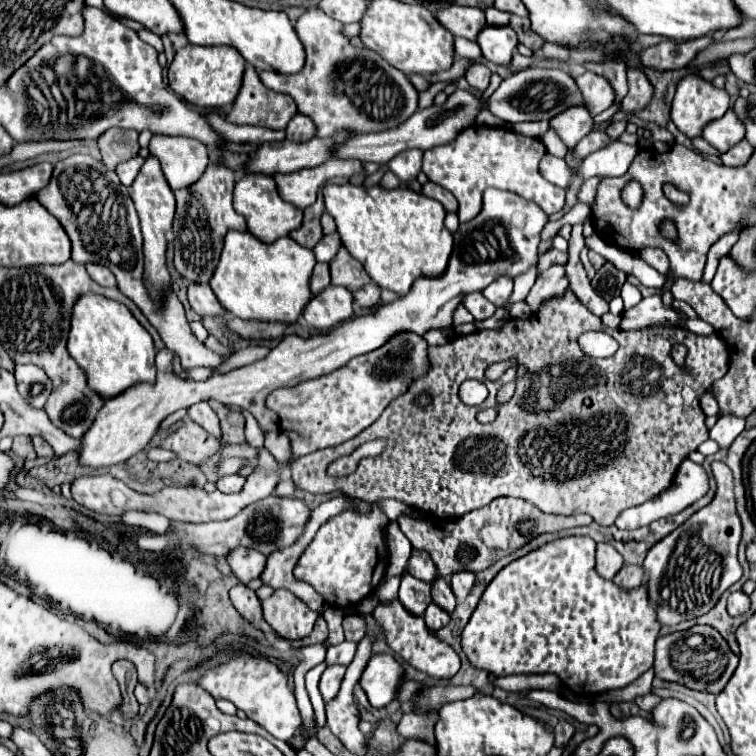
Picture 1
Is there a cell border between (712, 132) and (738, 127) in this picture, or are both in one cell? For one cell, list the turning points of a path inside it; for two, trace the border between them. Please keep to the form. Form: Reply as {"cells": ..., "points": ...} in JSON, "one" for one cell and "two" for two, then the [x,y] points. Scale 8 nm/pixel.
{"cells":"one","points":[[725,124]]}

